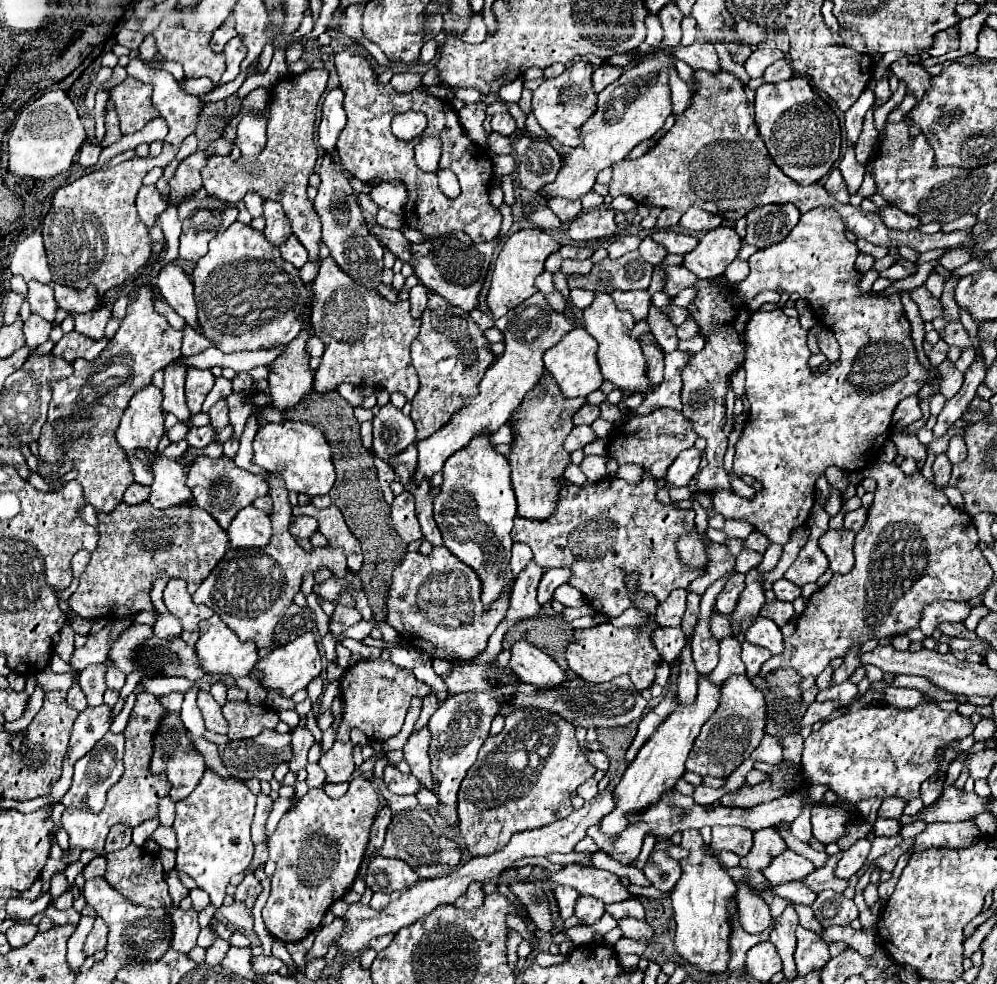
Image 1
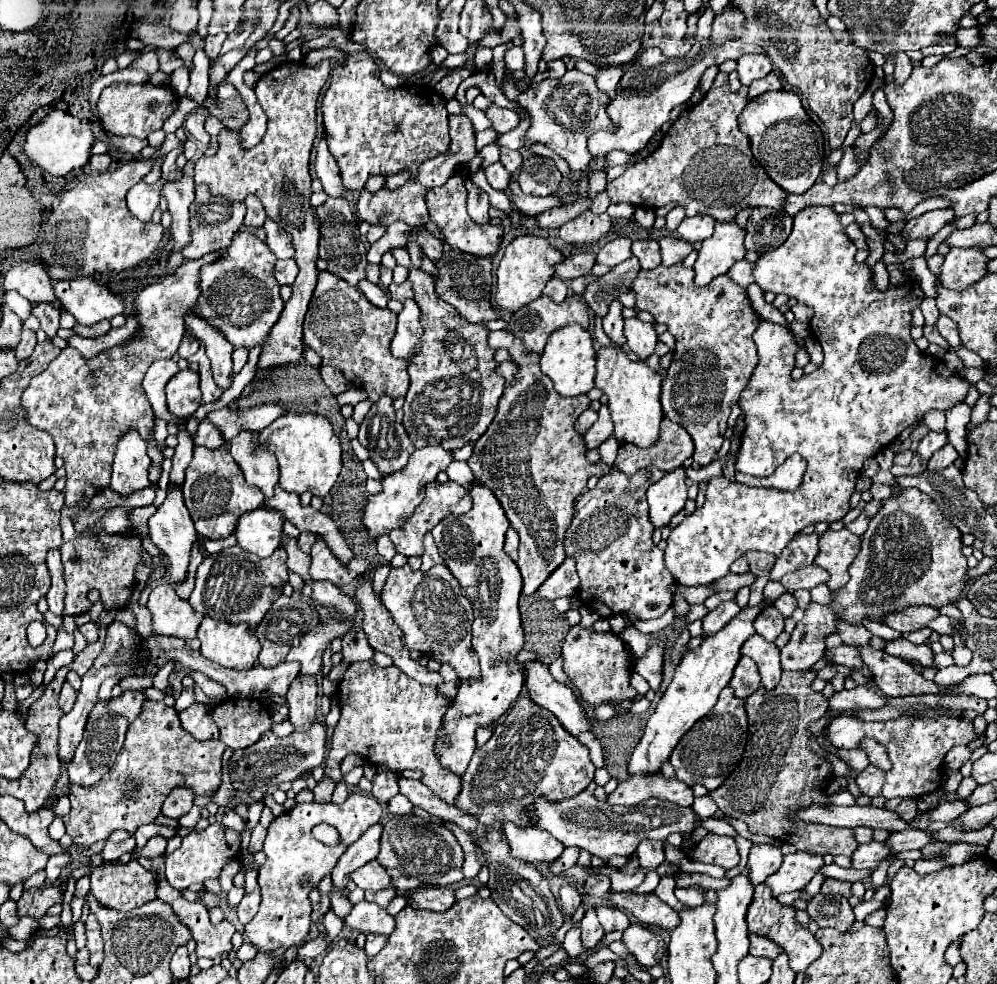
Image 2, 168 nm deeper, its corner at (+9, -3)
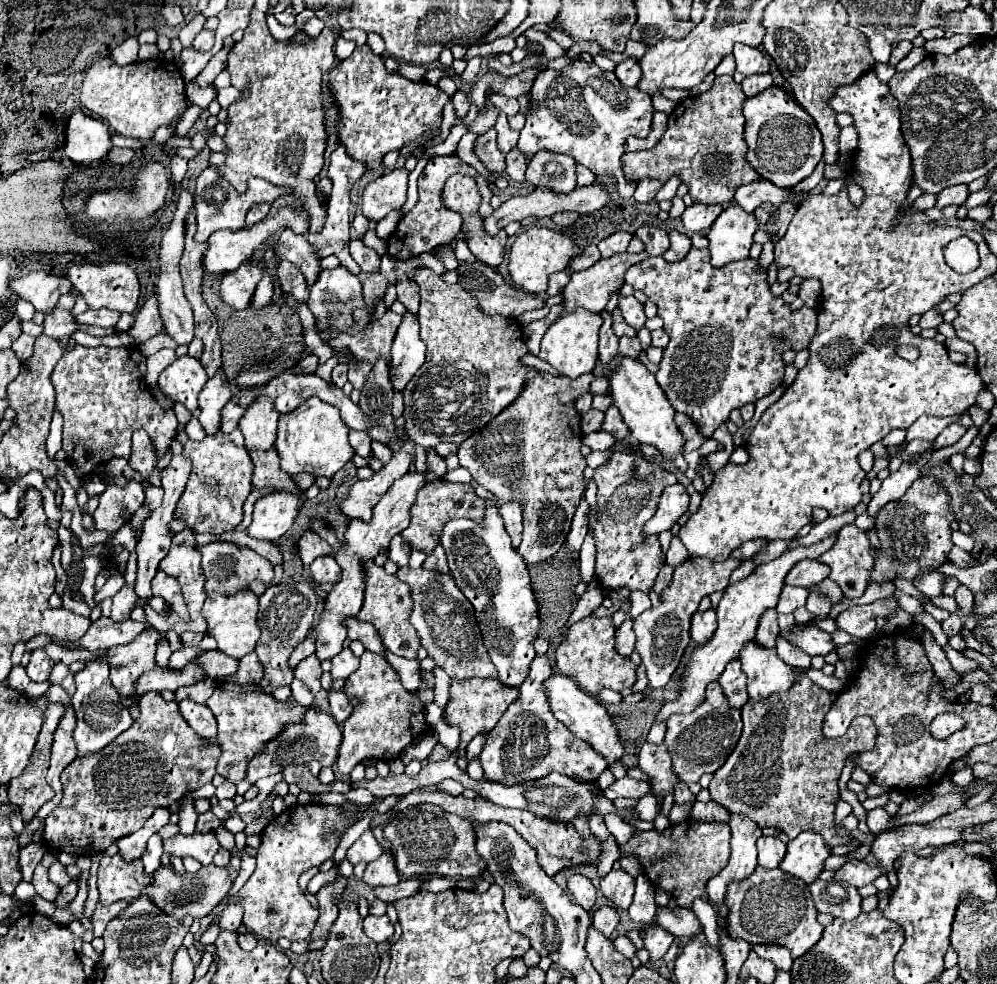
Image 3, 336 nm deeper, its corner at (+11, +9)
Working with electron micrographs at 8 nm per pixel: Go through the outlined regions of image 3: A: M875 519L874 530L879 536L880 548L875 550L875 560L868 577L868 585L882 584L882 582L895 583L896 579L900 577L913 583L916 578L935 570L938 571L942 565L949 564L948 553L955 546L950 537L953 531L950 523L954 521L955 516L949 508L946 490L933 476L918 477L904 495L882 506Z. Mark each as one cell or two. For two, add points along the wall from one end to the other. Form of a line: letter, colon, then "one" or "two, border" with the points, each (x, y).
A: one

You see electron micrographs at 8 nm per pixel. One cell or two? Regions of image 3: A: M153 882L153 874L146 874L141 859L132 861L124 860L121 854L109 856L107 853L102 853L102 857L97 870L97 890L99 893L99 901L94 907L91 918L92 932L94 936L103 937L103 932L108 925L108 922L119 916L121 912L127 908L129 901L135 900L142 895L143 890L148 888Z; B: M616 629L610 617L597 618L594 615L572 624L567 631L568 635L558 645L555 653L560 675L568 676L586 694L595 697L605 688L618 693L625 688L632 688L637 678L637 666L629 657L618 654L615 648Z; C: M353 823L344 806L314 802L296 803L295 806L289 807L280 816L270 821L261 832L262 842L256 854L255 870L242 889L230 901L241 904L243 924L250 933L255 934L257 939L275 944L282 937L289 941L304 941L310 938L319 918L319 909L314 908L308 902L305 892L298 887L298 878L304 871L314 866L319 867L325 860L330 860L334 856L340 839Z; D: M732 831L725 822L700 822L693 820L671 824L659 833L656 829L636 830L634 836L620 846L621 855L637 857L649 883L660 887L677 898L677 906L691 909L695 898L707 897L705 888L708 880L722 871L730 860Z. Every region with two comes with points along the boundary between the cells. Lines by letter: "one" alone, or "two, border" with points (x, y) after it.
A: two, border (98, 901), (105, 905), (122, 899), (128, 901)
B: one
C: one
D: one

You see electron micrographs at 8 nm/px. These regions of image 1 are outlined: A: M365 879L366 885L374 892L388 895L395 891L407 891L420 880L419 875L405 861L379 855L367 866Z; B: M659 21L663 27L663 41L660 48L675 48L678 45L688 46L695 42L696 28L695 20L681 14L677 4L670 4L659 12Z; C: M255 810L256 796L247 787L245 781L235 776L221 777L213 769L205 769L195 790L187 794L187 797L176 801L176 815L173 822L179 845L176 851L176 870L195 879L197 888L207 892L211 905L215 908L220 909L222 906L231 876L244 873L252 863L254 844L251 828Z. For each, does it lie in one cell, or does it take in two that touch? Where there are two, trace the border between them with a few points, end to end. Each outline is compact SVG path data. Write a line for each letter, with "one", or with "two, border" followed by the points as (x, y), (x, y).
A: one
B: two, border (684, 18), (679, 26), (681, 29), (680, 44)
C: one

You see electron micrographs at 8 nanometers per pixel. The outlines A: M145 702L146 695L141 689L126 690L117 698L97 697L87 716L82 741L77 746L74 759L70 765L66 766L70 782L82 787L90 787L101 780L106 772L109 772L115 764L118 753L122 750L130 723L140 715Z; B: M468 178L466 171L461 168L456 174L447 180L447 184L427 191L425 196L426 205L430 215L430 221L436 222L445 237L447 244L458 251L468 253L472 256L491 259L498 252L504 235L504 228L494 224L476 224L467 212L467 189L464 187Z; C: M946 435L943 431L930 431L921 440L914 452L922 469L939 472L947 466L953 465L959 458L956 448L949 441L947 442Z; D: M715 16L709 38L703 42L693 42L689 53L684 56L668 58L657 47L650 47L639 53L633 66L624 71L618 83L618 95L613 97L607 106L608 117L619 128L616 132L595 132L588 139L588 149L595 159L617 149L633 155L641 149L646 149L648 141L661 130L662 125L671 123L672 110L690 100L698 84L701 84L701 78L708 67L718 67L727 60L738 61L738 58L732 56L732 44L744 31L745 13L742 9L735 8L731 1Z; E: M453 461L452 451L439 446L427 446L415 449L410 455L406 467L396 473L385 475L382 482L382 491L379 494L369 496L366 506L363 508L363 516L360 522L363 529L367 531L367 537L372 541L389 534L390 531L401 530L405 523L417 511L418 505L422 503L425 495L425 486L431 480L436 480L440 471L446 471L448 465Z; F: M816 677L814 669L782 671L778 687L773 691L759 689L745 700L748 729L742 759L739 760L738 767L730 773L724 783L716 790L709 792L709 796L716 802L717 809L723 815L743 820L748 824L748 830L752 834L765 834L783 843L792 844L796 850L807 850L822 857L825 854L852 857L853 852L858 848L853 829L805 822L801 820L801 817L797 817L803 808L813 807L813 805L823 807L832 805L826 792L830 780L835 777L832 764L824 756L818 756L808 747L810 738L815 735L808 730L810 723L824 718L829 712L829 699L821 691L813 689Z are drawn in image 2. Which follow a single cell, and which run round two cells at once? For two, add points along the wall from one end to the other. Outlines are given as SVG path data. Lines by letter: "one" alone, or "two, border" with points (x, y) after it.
A: two, border (109, 699), (107, 705), (130, 722)
B: one
C: two, border (947, 442), (929, 458), (927, 468)
D: one
E: one
F: one

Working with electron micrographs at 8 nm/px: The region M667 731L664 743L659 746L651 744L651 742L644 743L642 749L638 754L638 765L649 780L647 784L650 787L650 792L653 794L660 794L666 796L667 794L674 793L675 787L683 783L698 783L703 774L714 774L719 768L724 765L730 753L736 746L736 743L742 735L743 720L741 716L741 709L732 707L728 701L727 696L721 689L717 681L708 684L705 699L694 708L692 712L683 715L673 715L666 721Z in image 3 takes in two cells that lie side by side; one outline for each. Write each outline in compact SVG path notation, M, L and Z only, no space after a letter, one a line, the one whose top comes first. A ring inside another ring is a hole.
M717 681L708 684L705 699L692 712L683 715L673 715L666 721L667 731L664 743L672 759L673 772L681 778L683 783L698 783L703 774L714 774L724 765L736 743L742 735L743 720L741 709L732 707L727 696Z
M646 741L638 754L637 767L648 776L647 784L653 794L664 797L674 793L675 787L682 782L673 772L672 759L665 743L656 746Z

